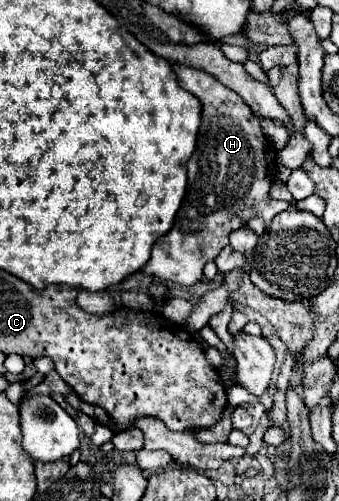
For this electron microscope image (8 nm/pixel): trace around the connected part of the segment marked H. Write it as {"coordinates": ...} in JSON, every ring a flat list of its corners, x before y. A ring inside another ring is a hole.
{"coordinates":[[172,64,172,70,176,72,176,78,184,90,194,94,202,104,202,122,198,130,198,142,196,150,188,160,188,192,182,202,182,208,176,214,172,230,156,240,152,246,152,256,148,264,142,268,144,276,154,276,160,280,170,280,182,286,192,286,198,280,202,280,202,268,206,262,212,262,222,248,230,244,228,236,230,232,246,226,246,222,254,216,262,218,264,222,270,222,278,212,286,210,290,204,272,200,268,196,268,190,272,182,276,180,276,152,272,150,272,144,266,136,262,136,260,118,252,114,252,110,244,104,244,100,224,84,220,84,216,78,210,78,206,72,200,72,196,68,190,68,186,64]]}

